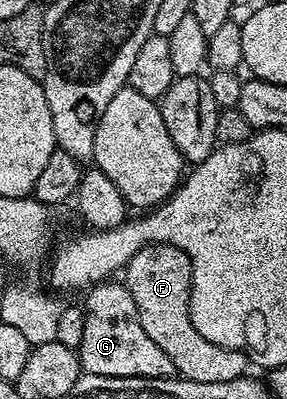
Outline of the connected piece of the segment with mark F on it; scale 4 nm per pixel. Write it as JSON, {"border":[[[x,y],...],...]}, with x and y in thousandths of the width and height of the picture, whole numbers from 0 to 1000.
{"border":[[[530,604],[512,619],[443,652],[436,717],[477,764],[491,825],[603,905],[613,932],[659,955],[767,960],[850,947],[864,937],[868,902],[840,880],[784,875],[714,855],[666,802],[666,657],[659,644],[596,609]]]}

